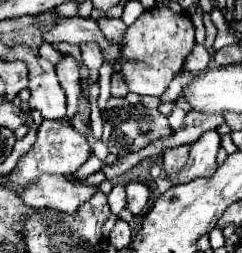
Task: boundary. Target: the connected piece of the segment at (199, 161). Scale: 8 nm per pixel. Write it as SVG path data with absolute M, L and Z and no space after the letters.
M210 129L190 145L190 159L178 175L170 175L172 183L188 183L196 177L210 177L216 171L216 155L220 149L220 135Z

